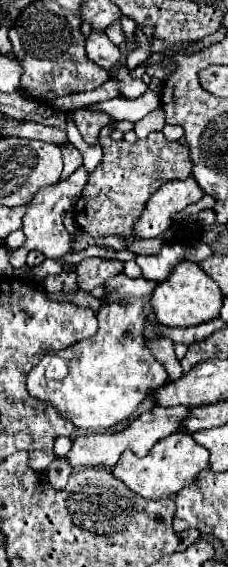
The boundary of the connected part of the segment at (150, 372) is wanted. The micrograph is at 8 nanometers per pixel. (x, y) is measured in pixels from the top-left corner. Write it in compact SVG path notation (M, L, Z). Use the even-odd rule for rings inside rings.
M118 274L112 280L108 280L104 284L106 294L102 298L106 304L102 304L102 308L98 310L98 320L100 320L98 332L90 340L78 342L62 352L46 354L40 360L40 364L32 368L28 376L30 396L52 402L62 412L62 416L74 422L76 428L102 430L102 428L112 428L114 424L126 420L148 394L164 386L168 380L166 368L154 358L152 350L148 348L148 340L144 336L144 326L148 322L148 310L152 310L150 298L152 298L154 288L156 288L154 280L128 278L126 274Z

